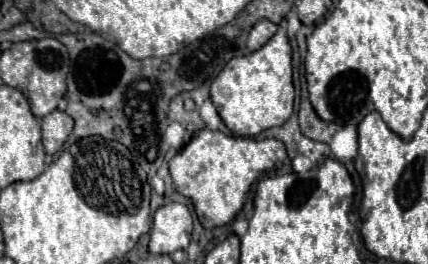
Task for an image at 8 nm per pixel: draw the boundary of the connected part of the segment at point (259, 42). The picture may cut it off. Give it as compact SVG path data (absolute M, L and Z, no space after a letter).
M261 19L259 23L253 25L251 33L249 33L249 39L247 39L247 49L249 51L257 51L261 49L277 31L277 25L271 23L269 19Z

